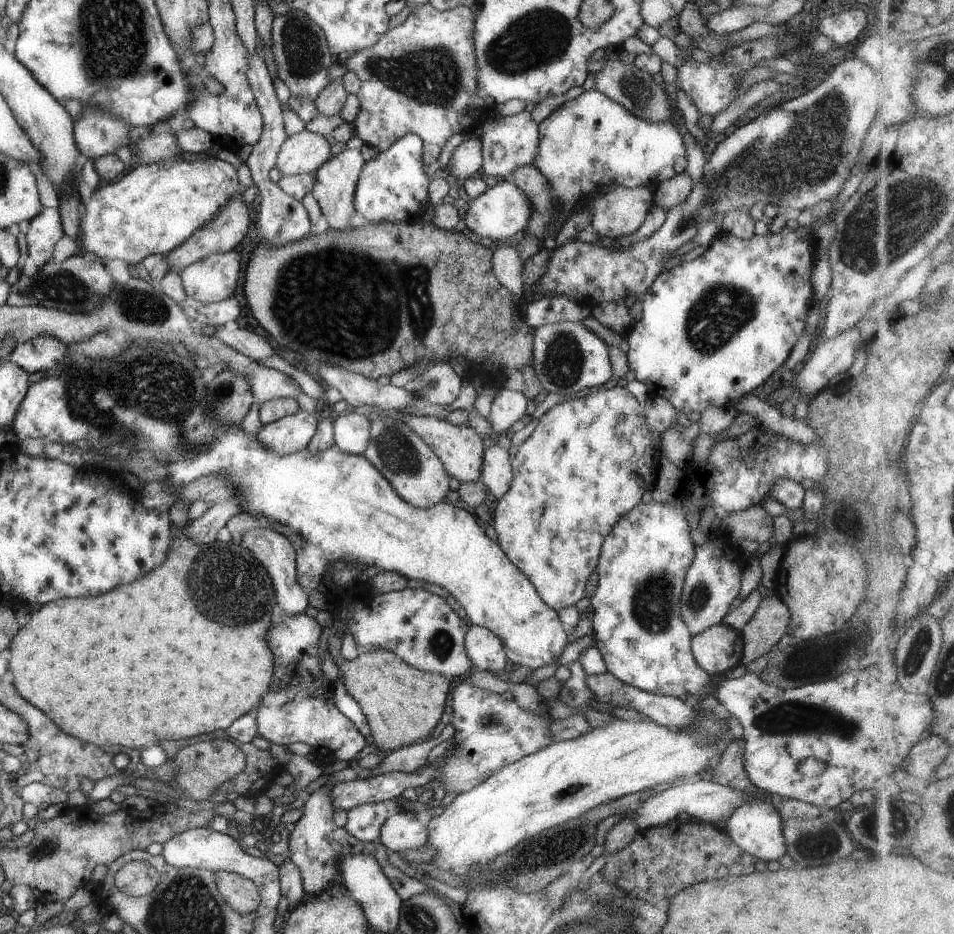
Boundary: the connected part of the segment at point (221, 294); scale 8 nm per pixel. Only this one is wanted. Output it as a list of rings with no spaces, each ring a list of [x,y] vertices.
[[[235,249],[204,256],[179,271],[188,300],[212,303],[231,295],[237,284],[239,258]]]

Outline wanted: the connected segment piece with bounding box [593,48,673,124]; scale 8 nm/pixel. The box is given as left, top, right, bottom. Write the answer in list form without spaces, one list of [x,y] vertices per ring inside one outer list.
[[[607,48],[602,69],[594,75],[594,88],[623,108],[626,108],[633,116],[642,118],[648,123],[662,123],[671,120],[673,124],[672,106],[665,92],[665,84],[655,84],[649,73],[639,70],[633,63],[625,64],[618,59],[618,54],[623,49]]]

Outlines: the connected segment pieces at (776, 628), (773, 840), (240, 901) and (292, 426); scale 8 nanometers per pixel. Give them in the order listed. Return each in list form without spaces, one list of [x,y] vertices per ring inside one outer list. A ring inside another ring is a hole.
[[[769,590],[740,630],[743,639],[740,662],[748,665],[762,654],[771,654],[779,639],[788,632],[790,612],[774,590]]]
[[[749,801],[733,811],[724,824],[724,830],[729,838],[745,852],[753,855],[756,860],[778,861],[786,854],[786,842],[782,833],[783,818],[777,811],[774,802]]]
[[[215,871],[217,890],[224,901],[239,914],[255,911],[260,901],[257,887],[244,876],[237,873]]]
[[[298,410],[294,415],[287,415],[262,425],[256,434],[256,439],[267,450],[277,453],[279,456],[285,456],[305,448],[309,439],[315,434],[318,421],[319,417],[315,414]]]

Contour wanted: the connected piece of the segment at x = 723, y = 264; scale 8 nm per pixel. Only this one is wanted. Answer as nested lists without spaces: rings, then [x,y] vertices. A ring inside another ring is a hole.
[[[783,227],[779,232],[753,235],[746,241],[735,238],[724,231],[717,232],[707,248],[698,257],[663,269],[639,298],[642,310],[641,317],[639,320],[633,321],[624,334],[625,342],[628,344],[628,350],[625,353],[628,360],[628,370],[633,372],[635,380],[648,386],[647,396],[664,398],[676,408],[681,418],[693,410],[701,412],[707,407],[722,407],[727,402],[752,392],[755,387],[761,387],[775,368],[789,356],[789,352],[795,346],[800,334],[807,327],[805,314],[814,303],[811,296],[810,270],[812,269],[811,260],[815,259],[811,258],[805,234],[801,234],[797,229],[790,230]]]

